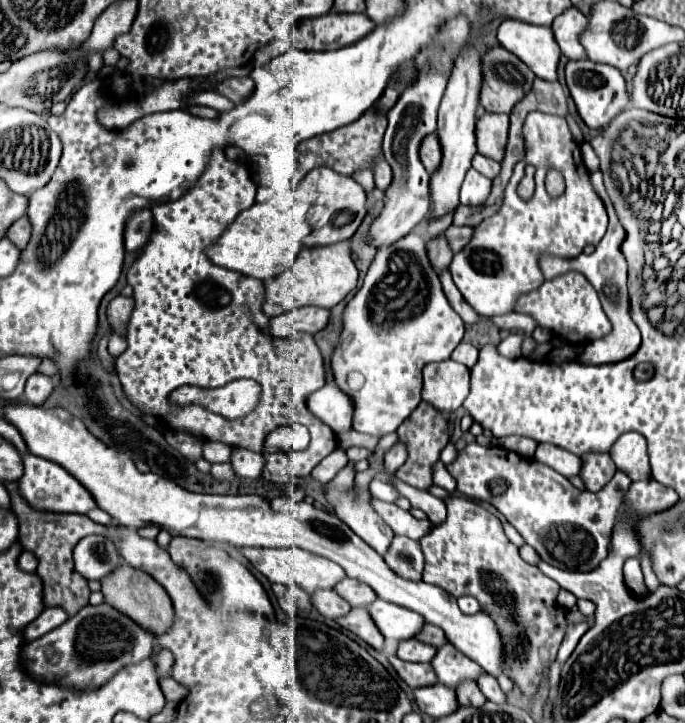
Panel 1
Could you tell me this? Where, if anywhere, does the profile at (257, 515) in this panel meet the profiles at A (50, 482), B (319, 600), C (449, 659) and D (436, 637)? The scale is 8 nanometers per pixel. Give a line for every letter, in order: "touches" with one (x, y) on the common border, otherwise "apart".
A: touches (68, 472)
B: apart
C: touches (467, 656)
D: touches (440, 628)

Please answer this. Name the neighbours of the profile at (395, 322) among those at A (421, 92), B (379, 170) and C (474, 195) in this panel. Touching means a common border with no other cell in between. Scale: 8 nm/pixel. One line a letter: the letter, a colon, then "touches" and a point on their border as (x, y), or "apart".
A: touches (397, 240)
B: apart
C: apart

